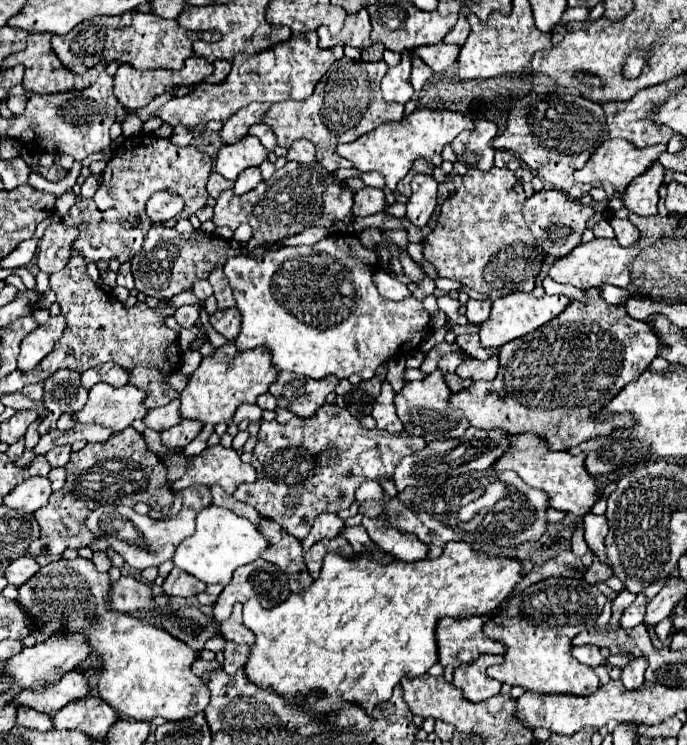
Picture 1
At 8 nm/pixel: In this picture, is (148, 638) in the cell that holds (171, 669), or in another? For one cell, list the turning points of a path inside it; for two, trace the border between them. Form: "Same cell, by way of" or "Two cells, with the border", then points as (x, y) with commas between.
Same cell, by way of (156, 655)

